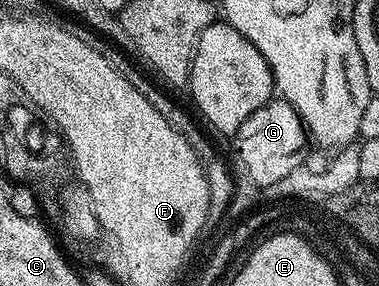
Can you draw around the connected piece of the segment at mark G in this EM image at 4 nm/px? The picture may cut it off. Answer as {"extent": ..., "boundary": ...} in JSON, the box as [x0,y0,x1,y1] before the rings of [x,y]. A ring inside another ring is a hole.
{"extent":[233,97,309,189],"boundary":[[[281,97],[272,98],[267,106],[257,109],[242,123],[233,136],[235,151],[239,154],[239,163],[243,166],[246,178],[260,189],[268,189],[281,178],[288,176],[301,163],[299,154],[303,146],[309,143],[303,119]]]}

